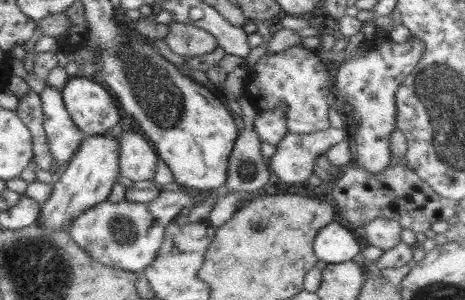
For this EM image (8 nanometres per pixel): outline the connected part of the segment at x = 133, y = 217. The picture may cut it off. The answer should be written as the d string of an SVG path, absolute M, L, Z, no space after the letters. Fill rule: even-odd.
M161 190L157 199L149 203L123 201L113 203L109 200L87 209L68 226L69 236L79 245L91 259L109 266L111 269L121 269L127 272L141 273L155 260L161 248L165 228L171 224L183 208L201 205L213 192L183 192ZM201 197L201 203L194 203L193 198Z

